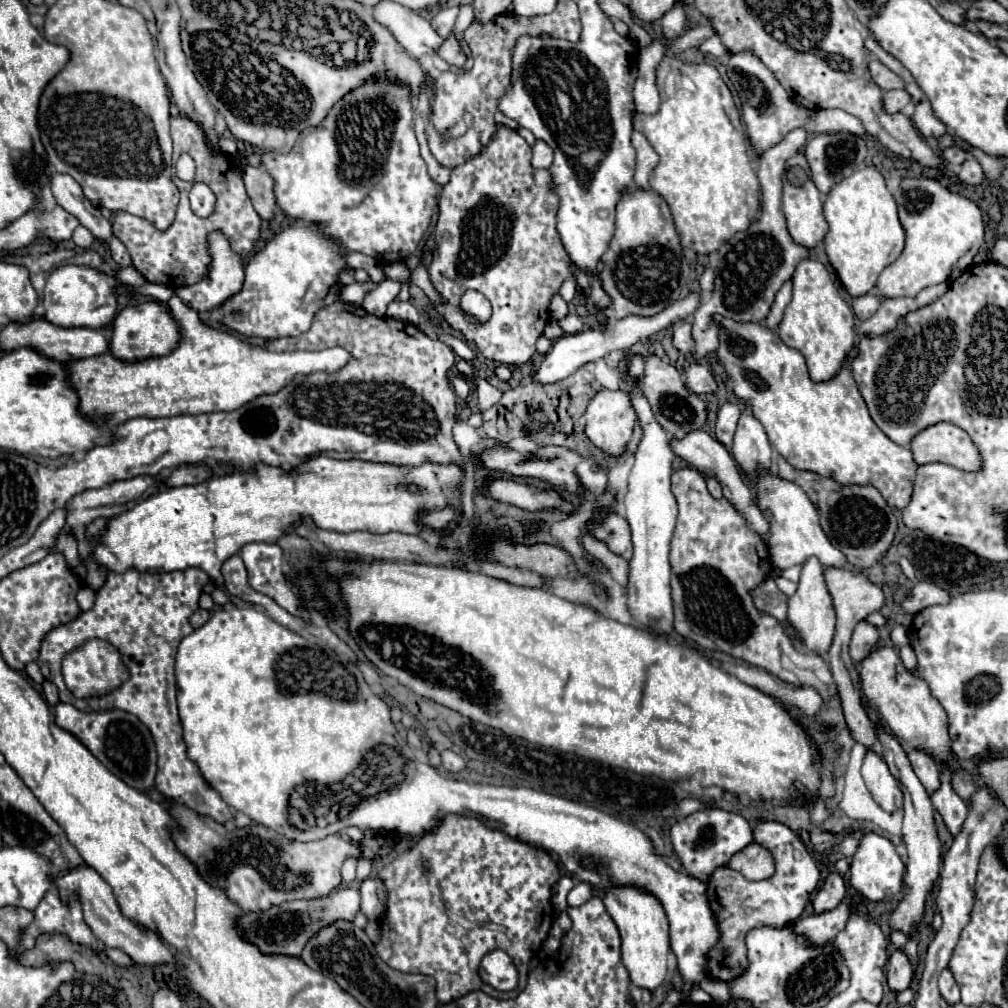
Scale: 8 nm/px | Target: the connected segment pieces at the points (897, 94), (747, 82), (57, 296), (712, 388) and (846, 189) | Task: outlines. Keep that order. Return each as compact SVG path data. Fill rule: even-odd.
M906 90L884 92L884 110L888 110L888 112L900 112L910 102L912 102L912 98Z
M750 50L730 54L730 60L726 64L726 74L728 74L734 90L740 96L746 132L748 132L750 144L758 152L764 152L768 146L774 146L776 142L780 142L780 138L784 138L788 132L792 132L796 128L802 128L810 134L820 134L820 132L828 132L828 134L848 132L848 134L856 134L856 136L864 134L864 126L862 126L860 118L856 118L844 110L838 110L838 108L836 110L816 110L812 114L802 104L792 100L788 96L788 92L782 88L782 84L776 80L774 72L768 66L764 66L764 62Z
M60 266L50 274L44 288L44 318L60 328L104 328L116 314L114 284L114 278L88 266Z
M700 362L690 364L686 370L686 384L694 394L714 394L718 390L718 382L712 370Z
M868 166L836 184L824 200L824 216L830 226L824 248L840 282L852 298L874 290L880 272L892 264L902 248L906 232L898 218L898 208L888 192L882 174Z

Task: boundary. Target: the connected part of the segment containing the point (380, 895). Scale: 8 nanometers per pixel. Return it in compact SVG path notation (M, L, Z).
M366 878L360 886L360 894L362 894L362 912L366 914L368 920L378 920L384 914L384 906L386 906L386 890L384 884L378 878Z

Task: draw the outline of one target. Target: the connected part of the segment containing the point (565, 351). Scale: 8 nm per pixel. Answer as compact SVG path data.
M688 294L684 300L678 300L678 302L670 304L666 310L662 310L660 314L650 316L650 318L628 316L628 318L622 318L622 320L616 320L616 322L608 324L604 330L586 330L586 332L578 332L578 334L566 334L566 336L562 336L562 338L558 338L558 340L554 342L554 346L552 346L550 352L544 356L542 364L538 366L538 370L536 370L534 374L530 374L528 380L534 382L534 384L552 384L552 382L564 380L564 378L568 378L570 374L574 374L580 366L584 366L586 362L604 358L608 352L628 350L630 346L634 346L634 344L638 344L640 340L656 334L658 330L668 328L668 326L672 326L672 324L678 322L678 320L690 318L698 306L700 306L698 294Z

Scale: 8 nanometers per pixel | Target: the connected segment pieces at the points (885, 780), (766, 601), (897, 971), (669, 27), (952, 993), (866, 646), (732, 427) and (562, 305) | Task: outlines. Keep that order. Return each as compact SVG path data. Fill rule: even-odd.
M872 748L866 750L864 764L862 764L862 778L872 792L874 800L886 810L894 812L902 806L902 790L898 780L892 776L886 760L874 752Z
M766 576L758 588L750 590L750 596L754 600L754 606L762 612L762 614L770 614L774 616L782 626L784 626L784 632L790 636L790 638L796 638L796 630L792 628L792 624L788 622L788 616L786 616L786 602L788 598L778 590L778 586L774 584L774 580L770 576Z
M902 948L894 950L890 960L888 960L888 986L894 992L902 992L906 988L910 988L910 982L914 978L914 970L912 970L912 962L906 956L906 952Z
M682 6L672 8L668 14L664 14L660 26L662 26L662 38L664 38L666 42L674 42L678 36L682 36L684 26L686 26L684 8L682 8Z
M948 968L942 970L940 980L938 980L938 988L940 988L940 994L946 998L948 1004L960 1000L960 988L958 988L958 984L956 984L956 980Z
M862 620L854 628L854 636L850 642L850 656L854 662L860 662L874 646L878 644L878 628L870 622Z
M726 402L720 406L718 410L718 422L716 422L716 438L730 448L732 446L732 438L736 432L736 422L740 416L740 408L734 408L732 402Z
M554 296L552 302L550 302L550 316L552 316L554 320L562 320L562 318L566 318L568 314L570 314L568 304L566 304L560 296Z

